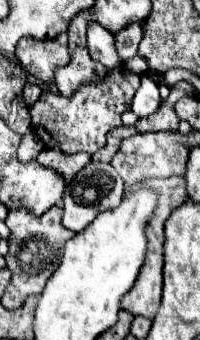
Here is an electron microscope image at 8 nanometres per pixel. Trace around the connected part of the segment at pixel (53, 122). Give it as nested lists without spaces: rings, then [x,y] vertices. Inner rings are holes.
[[[114,68],[106,74],[100,84],[82,86],[72,98],[60,94],[42,94],[40,100],[30,108],[32,128],[44,142],[44,148],[58,148],[64,154],[88,152],[94,154],[106,142],[106,134],[112,128],[122,126],[122,112],[130,110],[132,98],[140,86],[140,76],[130,70]]]

